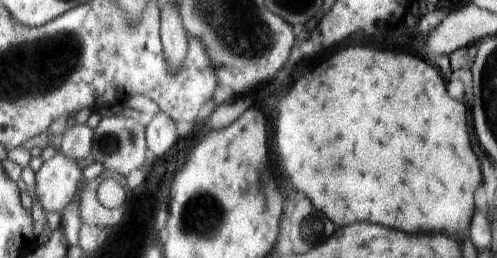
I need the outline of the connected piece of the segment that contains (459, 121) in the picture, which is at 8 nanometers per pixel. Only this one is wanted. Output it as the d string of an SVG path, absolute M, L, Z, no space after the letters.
M345 47L339 49L337 53L331 55L331 59L323 61L319 67L315 67L309 75L301 77L291 91L281 99L279 105L279 119L277 119L277 145L283 157L285 171L297 191L303 191L311 203L323 211L331 221L335 221L337 227L363 221L363 223L373 223L373 217L379 225L391 225L401 231L409 233L439 233L445 229L449 235L461 237L473 217L475 211L475 191L481 187L481 165L471 149L471 137L467 129L467 109L463 103L451 99L445 91L445 83L439 75L439 71L429 65L427 61L407 55L407 53L391 53L391 51L377 51L371 47Z

